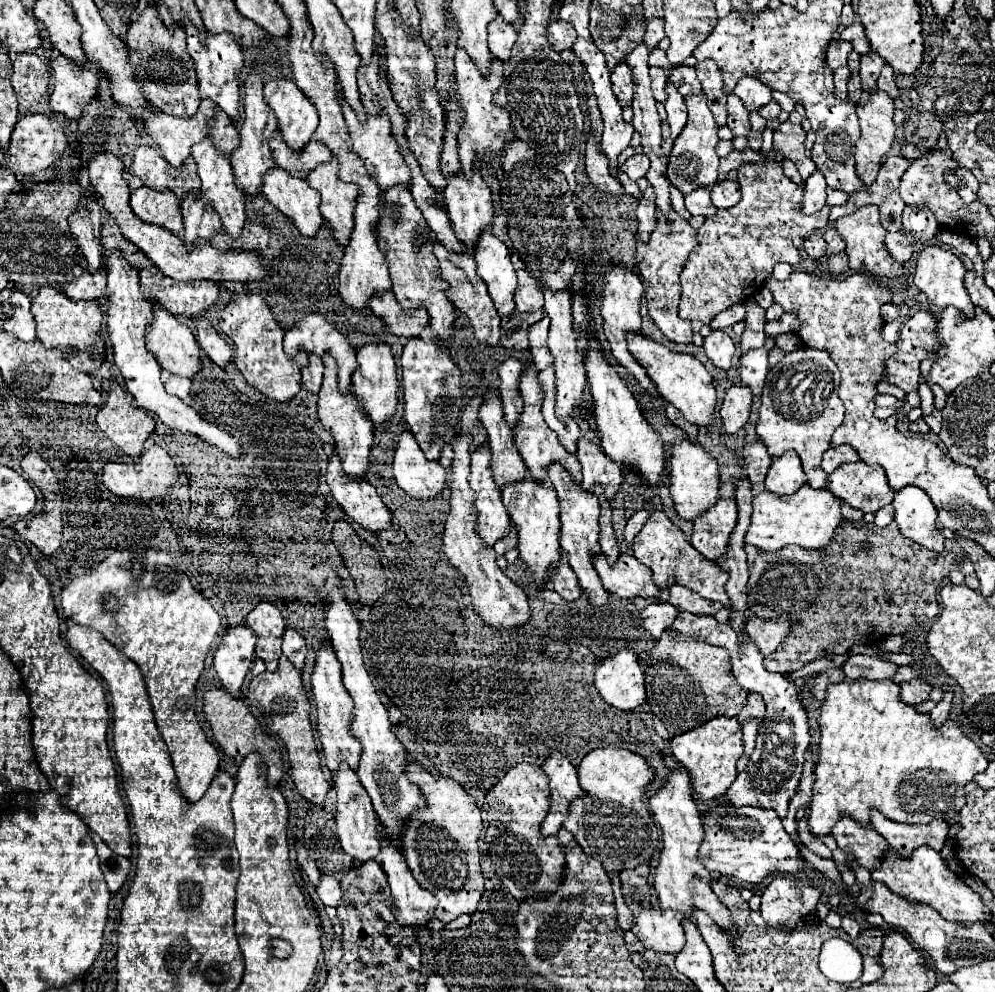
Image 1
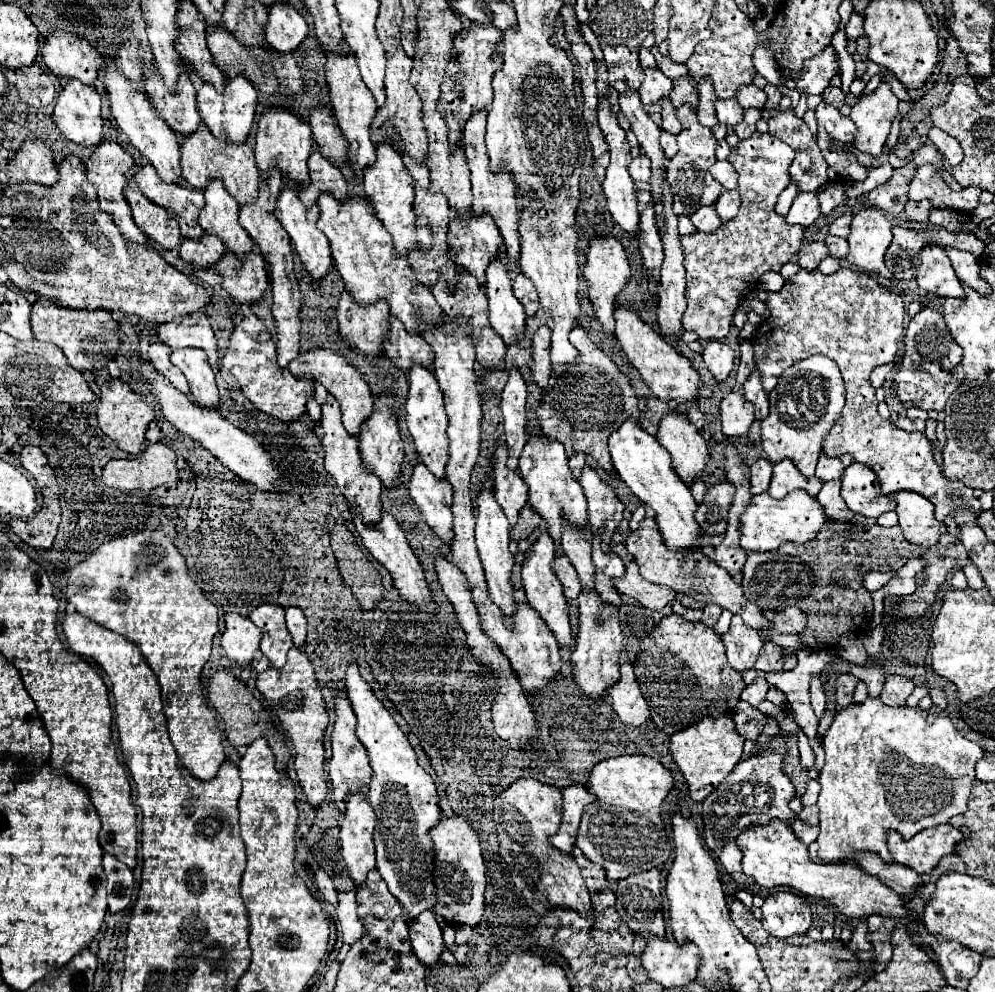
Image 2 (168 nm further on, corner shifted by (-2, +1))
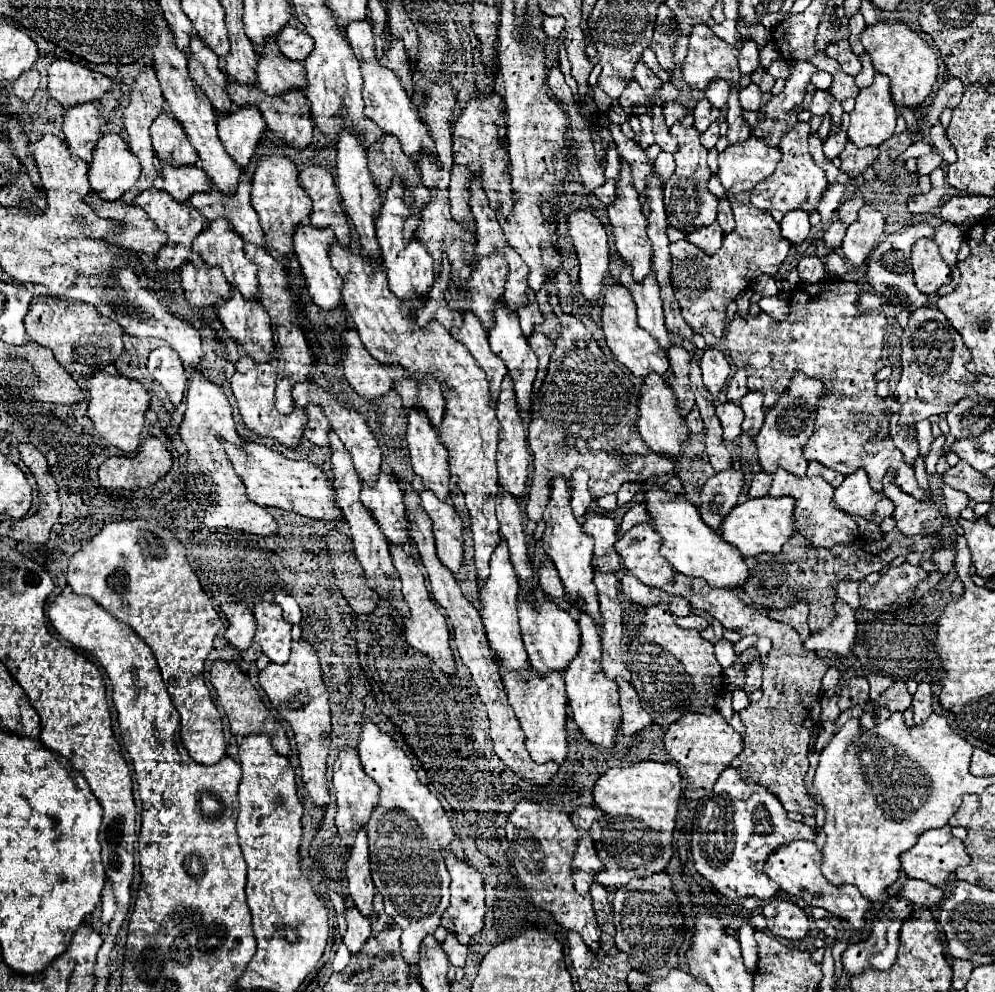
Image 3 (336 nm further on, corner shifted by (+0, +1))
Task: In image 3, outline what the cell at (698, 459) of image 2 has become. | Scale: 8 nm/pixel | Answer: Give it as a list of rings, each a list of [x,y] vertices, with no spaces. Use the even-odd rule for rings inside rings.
[[[649,372],[643,378],[641,394],[639,394],[639,420],[637,420],[637,432],[641,440],[653,450],[653,452],[665,452],[671,458],[681,456],[685,440],[689,438],[689,428],[681,414],[677,414],[677,402],[673,398],[673,390],[663,382],[663,378],[655,372]]]

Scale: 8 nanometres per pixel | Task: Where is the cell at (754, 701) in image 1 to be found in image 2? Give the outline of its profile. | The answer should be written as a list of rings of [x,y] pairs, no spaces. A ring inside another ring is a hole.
[[[757,678],[753,684],[749,684],[749,686],[741,692],[741,700],[747,702],[747,704],[759,706],[759,704],[765,700],[767,692],[769,692],[769,684],[767,684],[763,678]]]

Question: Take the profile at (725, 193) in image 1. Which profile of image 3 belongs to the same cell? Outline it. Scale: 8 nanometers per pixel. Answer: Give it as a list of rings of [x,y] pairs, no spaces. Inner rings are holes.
[[[719,200],[719,208],[717,208],[717,222],[719,226],[723,228],[725,234],[729,234],[733,228],[735,228],[735,218],[733,218],[733,212],[731,212],[731,206],[729,206],[729,200]]]

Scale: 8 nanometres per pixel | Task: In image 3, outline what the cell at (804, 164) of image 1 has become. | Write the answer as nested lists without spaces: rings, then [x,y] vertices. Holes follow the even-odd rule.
[[[799,122],[789,134],[785,134],[785,138],[781,138],[779,142],[779,150],[781,150],[781,160],[775,168],[775,172],[761,180],[753,192],[751,192],[751,204],[755,208],[761,210],[779,210],[783,214],[791,212],[791,210],[803,210],[807,214],[817,212],[817,204],[821,202],[823,192],[827,190],[827,178],[825,172],[821,168],[817,168],[817,164],[813,162],[809,150],[807,150],[807,138],[809,138],[809,124],[807,122]]]

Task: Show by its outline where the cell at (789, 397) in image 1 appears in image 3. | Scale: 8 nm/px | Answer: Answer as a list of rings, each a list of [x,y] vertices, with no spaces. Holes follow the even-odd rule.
[[[795,374],[791,388],[777,400],[777,406],[765,414],[765,422],[761,432],[755,438],[757,450],[759,450],[759,464],[767,474],[773,474],[777,468],[783,468],[797,478],[805,478],[807,460],[803,456],[801,446],[809,440],[815,426],[817,416],[817,404],[823,398],[825,384],[805,378],[805,374]]]

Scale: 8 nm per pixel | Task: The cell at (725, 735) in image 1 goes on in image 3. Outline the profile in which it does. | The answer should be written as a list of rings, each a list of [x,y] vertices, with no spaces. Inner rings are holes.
[[[689,712],[689,714],[681,716],[679,720],[675,720],[667,728],[663,742],[665,742],[667,754],[675,762],[679,762],[683,766],[683,770],[685,770],[685,776],[687,776],[685,796],[691,798],[691,800],[699,800],[705,794],[709,794],[713,790],[719,774],[743,750],[743,738],[727,724],[727,720],[719,712],[713,712],[709,716]]]

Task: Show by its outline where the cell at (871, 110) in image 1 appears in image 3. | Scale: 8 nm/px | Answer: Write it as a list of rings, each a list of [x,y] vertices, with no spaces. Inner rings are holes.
[[[875,74],[871,86],[859,90],[855,98],[855,110],[847,128],[849,140],[859,146],[879,146],[893,136],[897,120],[897,108],[891,100],[889,78]]]

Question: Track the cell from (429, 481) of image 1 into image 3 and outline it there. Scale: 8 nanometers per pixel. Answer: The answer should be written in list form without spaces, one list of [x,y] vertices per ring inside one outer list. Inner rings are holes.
[[[423,490],[421,500],[423,500],[425,512],[429,514],[429,518],[433,522],[437,556],[453,574],[457,574],[465,560],[465,556],[463,556],[463,524],[457,516],[455,508],[449,506],[447,502],[441,504],[441,500],[431,490]]]

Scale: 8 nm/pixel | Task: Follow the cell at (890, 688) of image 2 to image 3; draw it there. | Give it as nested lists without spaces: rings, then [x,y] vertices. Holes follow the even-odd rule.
[[[867,674],[865,678],[869,682],[869,696],[871,696],[871,700],[877,700],[893,684],[893,680],[889,676],[883,676],[883,674]]]

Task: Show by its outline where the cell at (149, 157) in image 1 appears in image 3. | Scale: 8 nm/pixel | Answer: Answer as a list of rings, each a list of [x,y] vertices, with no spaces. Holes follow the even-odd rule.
[[[145,190],[141,192],[137,198],[135,198],[135,204],[141,206],[149,218],[157,224],[159,230],[167,232],[167,244],[155,254],[155,274],[173,274],[173,272],[179,272],[183,264],[191,262],[191,242],[193,238],[205,228],[205,220],[201,218],[201,212],[195,210],[191,204],[181,204],[177,202],[175,198],[171,198],[169,194],[161,192],[161,190]]]

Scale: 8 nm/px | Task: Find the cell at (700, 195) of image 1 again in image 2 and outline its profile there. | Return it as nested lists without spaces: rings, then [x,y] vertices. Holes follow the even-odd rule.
[[[701,206],[693,216],[691,216],[691,222],[695,224],[697,230],[701,232],[715,232],[721,224],[721,218],[717,216],[717,210],[715,206]]]

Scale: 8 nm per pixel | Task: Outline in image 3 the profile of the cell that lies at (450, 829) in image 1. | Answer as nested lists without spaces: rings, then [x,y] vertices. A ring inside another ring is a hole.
[[[445,850],[445,866],[451,874],[451,906],[443,914],[443,928],[475,936],[483,928],[485,892],[481,874],[465,862],[459,862],[451,850]]]

